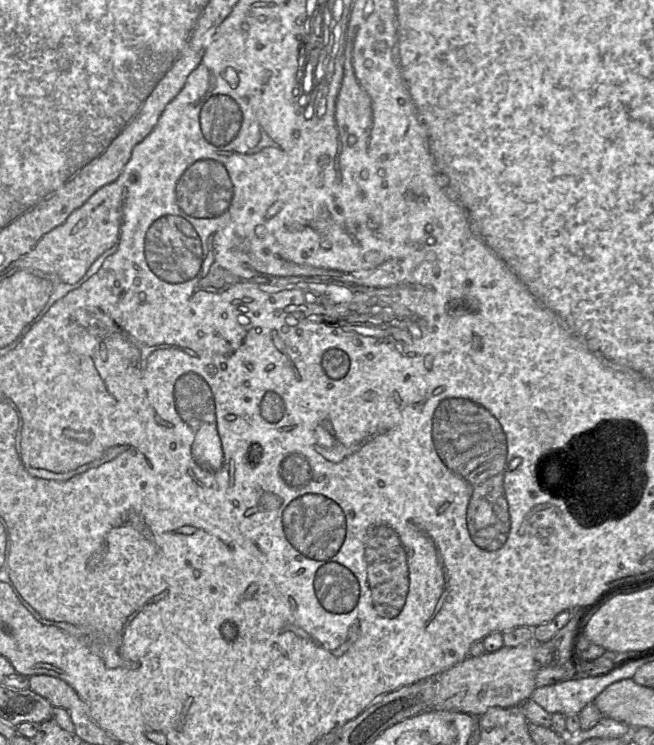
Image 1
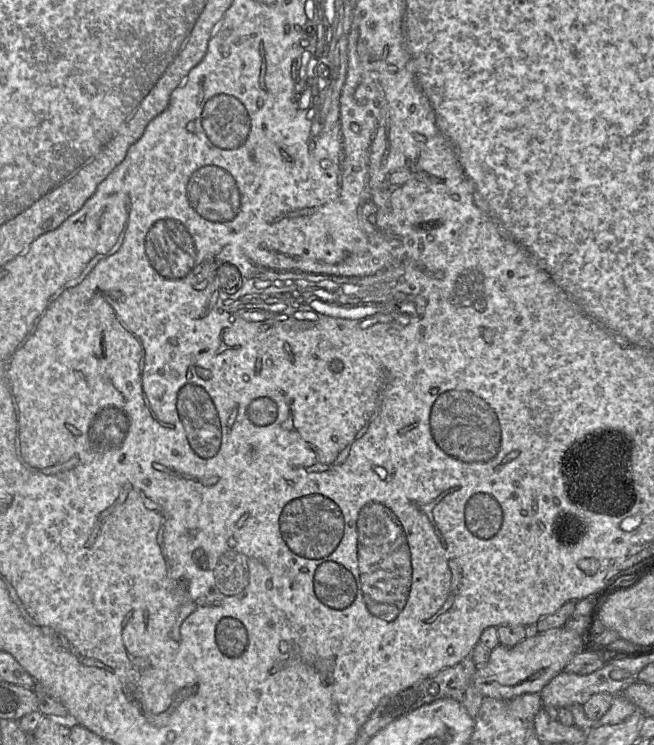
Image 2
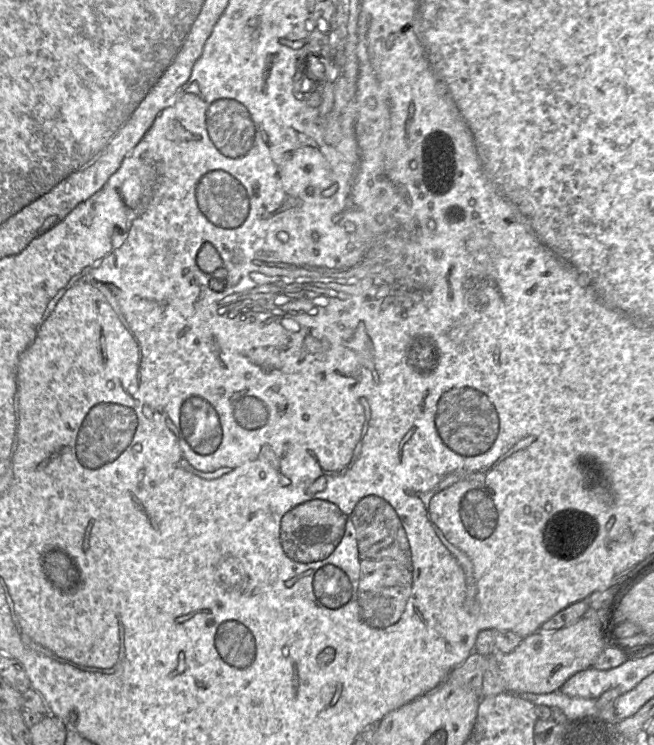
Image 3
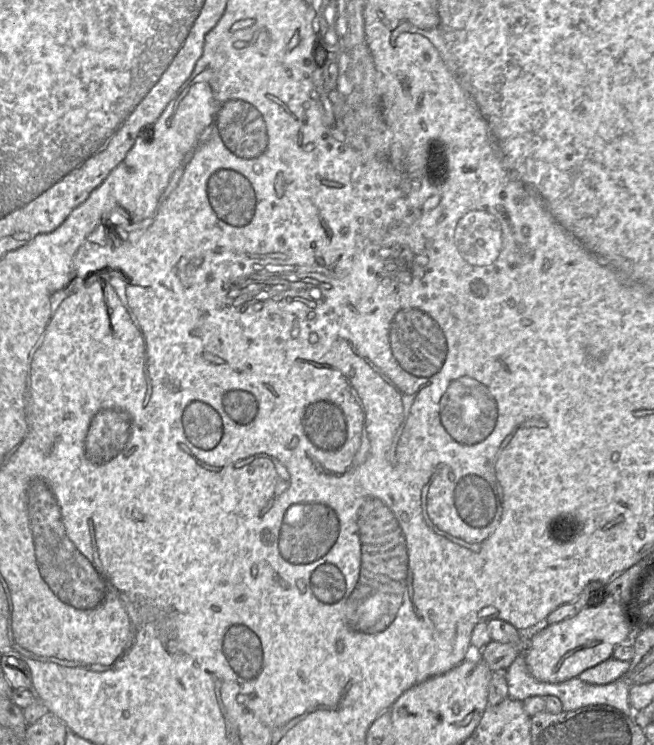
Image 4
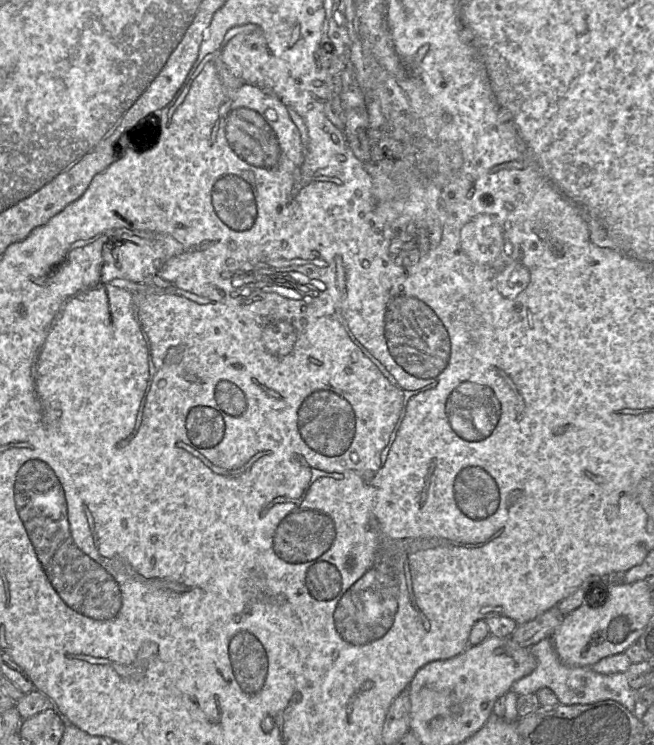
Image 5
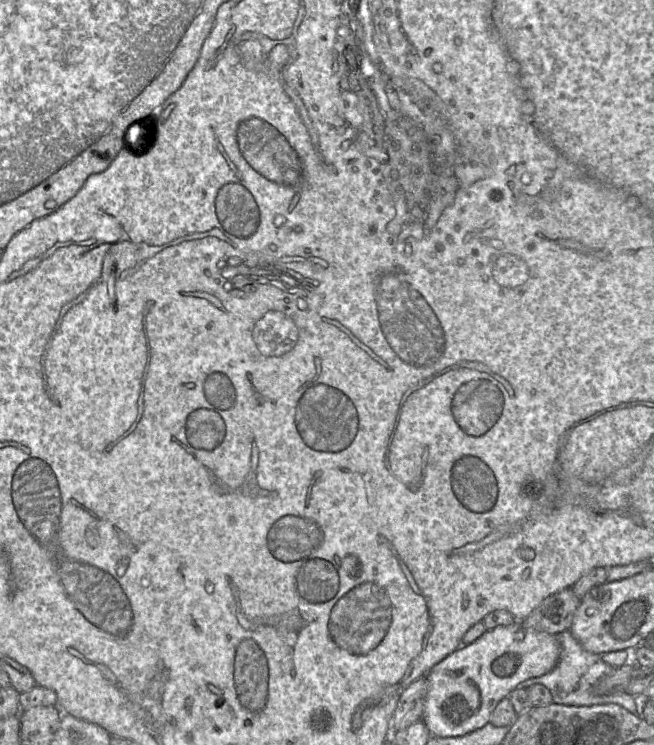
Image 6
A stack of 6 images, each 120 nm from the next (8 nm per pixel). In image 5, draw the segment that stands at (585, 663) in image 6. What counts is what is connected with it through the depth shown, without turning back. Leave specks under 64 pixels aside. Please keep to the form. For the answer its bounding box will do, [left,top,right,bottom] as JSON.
[510,637,638,713]

